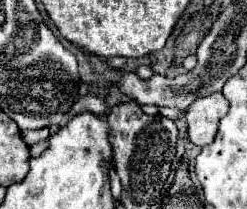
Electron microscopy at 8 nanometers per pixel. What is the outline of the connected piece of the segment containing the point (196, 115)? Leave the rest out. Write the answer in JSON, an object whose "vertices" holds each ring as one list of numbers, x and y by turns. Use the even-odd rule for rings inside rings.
{"vertices":[[222,93,196,99,186,111,188,137,194,145,210,145,218,131,218,121,228,113,228,101]]}

